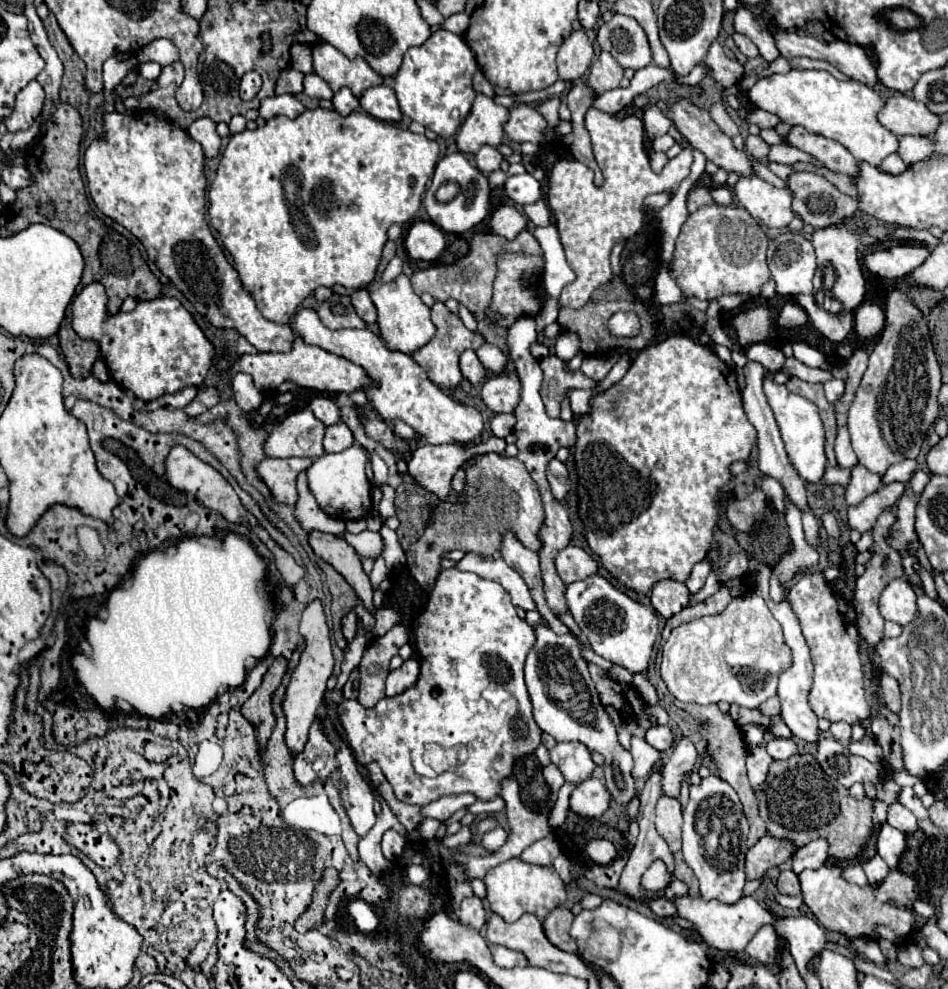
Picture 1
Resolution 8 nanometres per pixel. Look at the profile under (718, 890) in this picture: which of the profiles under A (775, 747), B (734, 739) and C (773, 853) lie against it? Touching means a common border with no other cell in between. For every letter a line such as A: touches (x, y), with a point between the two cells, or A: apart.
A: apart
B: touches (742, 807)
C: touches (743, 864)

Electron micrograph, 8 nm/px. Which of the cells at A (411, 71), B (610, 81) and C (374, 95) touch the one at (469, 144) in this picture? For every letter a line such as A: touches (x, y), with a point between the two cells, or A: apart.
A: touches (466, 115)
B: apart
C: apart

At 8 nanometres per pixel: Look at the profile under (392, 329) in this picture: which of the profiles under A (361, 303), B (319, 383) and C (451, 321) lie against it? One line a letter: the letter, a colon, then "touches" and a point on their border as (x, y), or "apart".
A: touches (373, 302)
B: apart
C: touches (432, 336)

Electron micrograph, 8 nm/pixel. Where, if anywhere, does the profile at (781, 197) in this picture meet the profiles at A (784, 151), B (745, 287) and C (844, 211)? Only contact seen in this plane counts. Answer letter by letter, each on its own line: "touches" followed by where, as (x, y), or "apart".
A: apart
B: touches (751, 216)
C: touches (792, 201)

